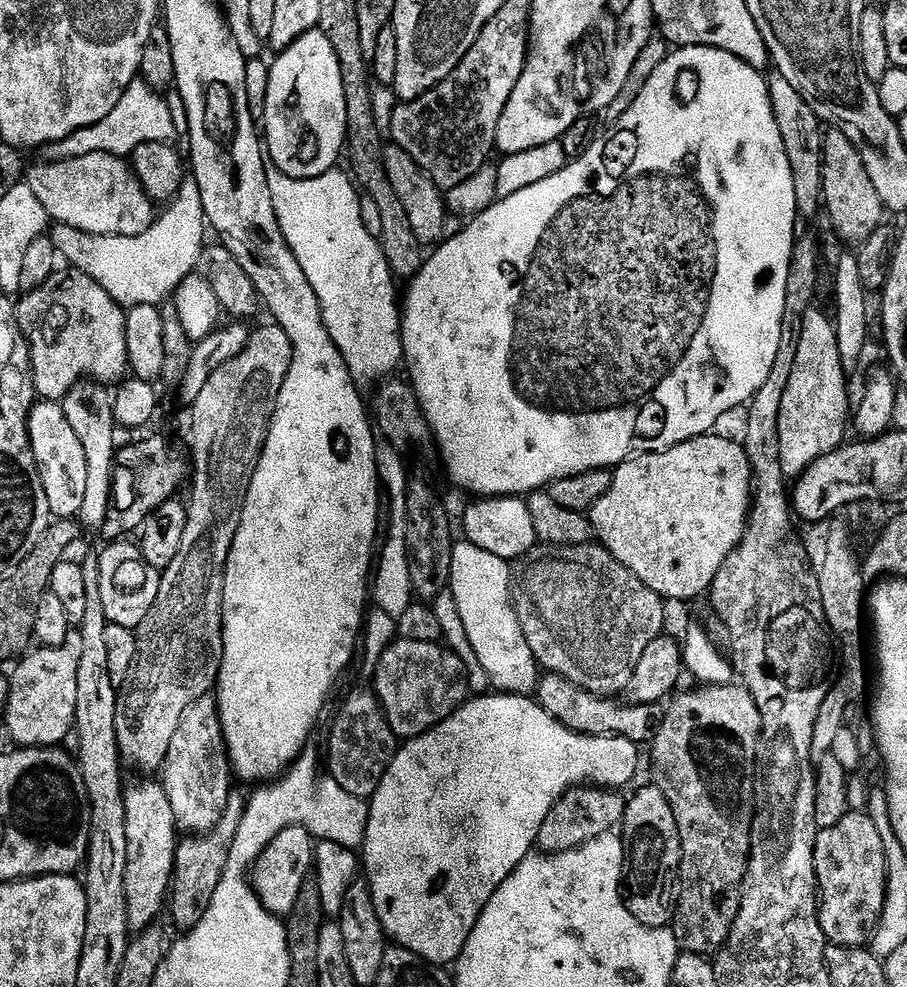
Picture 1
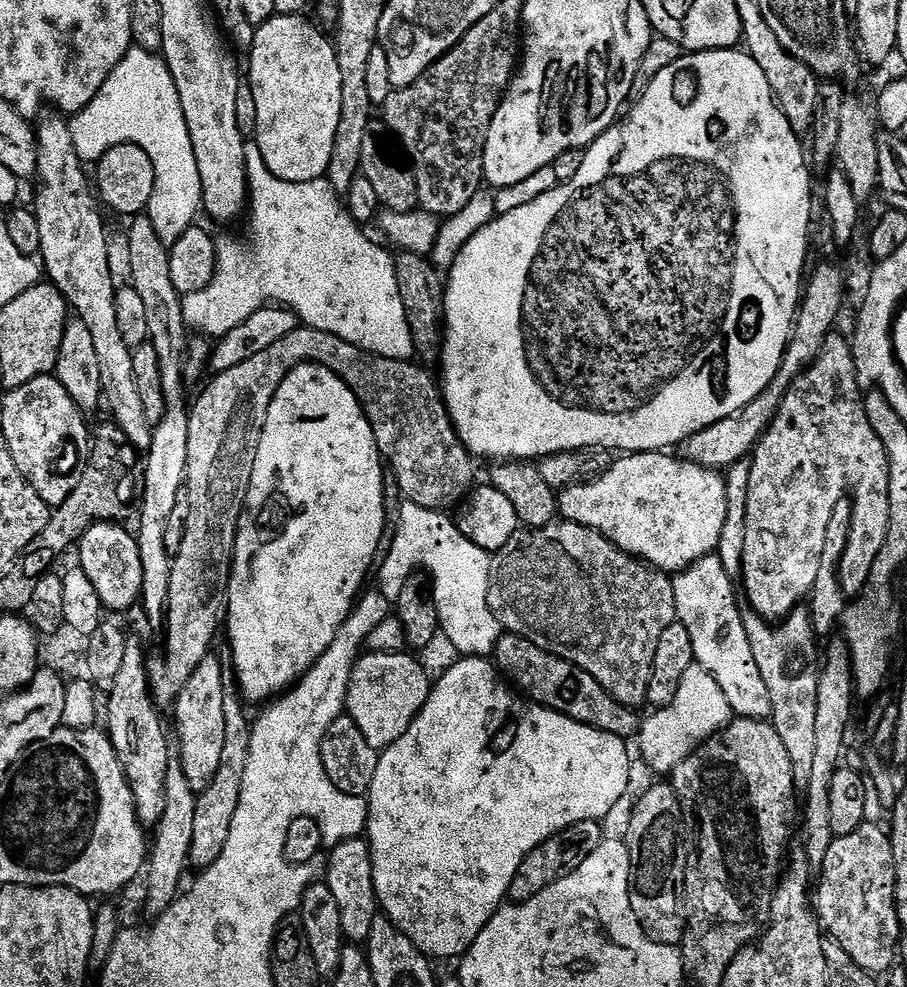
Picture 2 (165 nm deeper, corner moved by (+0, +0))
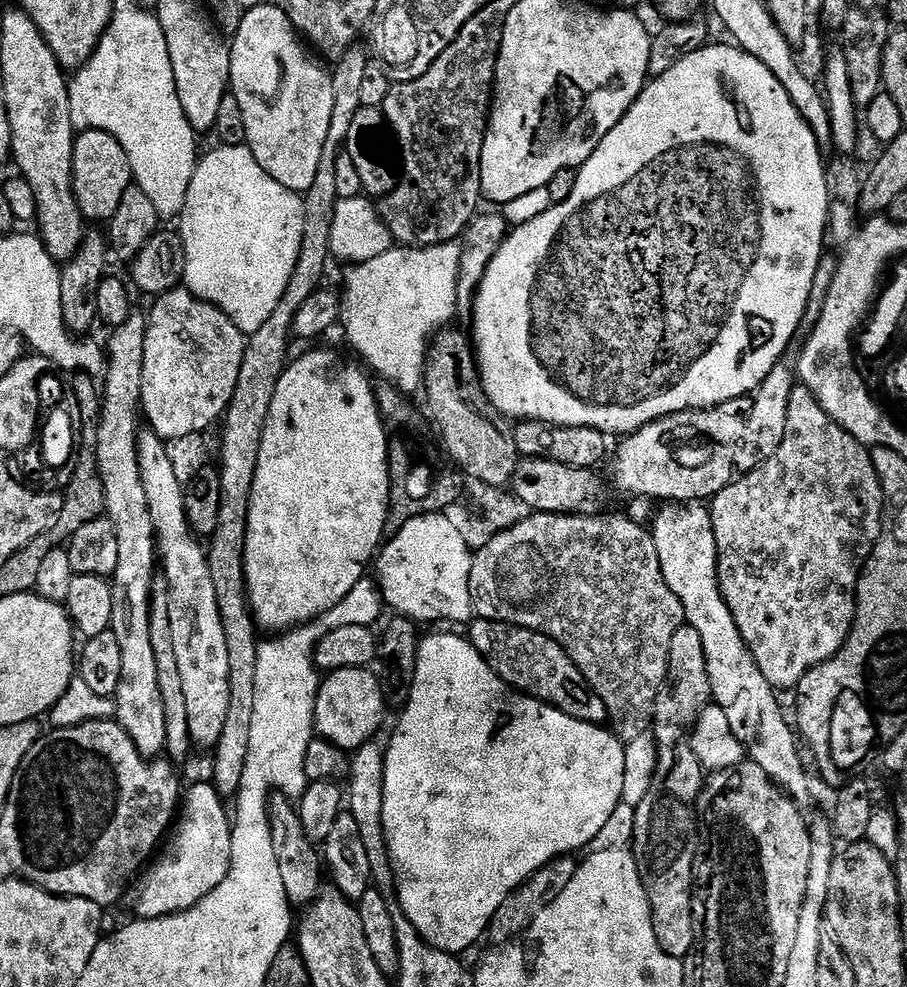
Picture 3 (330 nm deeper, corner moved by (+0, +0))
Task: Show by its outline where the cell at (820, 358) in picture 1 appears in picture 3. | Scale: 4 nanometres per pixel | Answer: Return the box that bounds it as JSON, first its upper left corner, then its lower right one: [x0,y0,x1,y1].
[710,386,884,690]

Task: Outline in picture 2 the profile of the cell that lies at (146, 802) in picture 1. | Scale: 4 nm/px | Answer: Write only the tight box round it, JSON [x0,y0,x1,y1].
[106,638,170,826]

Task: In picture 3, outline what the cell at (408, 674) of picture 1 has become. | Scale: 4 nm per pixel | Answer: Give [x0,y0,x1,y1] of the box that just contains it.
[316,668,386,750]

